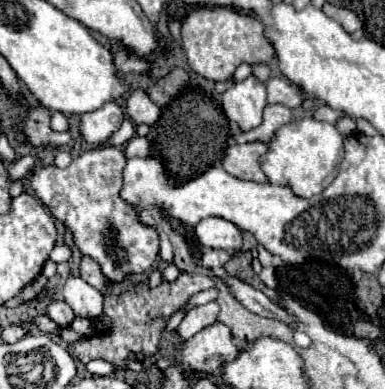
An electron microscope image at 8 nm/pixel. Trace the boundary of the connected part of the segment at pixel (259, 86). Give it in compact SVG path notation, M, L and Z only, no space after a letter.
M249 76L243 82L235 82L233 88L223 94L221 104L227 118L237 124L241 132L247 132L261 124L261 112L267 106L265 96L265 84L255 76Z

